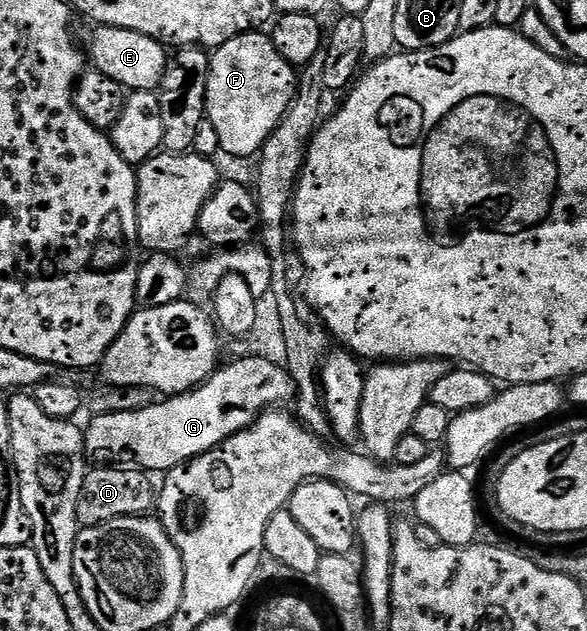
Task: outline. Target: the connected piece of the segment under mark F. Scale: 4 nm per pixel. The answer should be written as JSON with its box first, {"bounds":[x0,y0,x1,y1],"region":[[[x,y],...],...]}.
{"bounds":[206,31,299,157],"region":[[[265,31],[245,32],[224,46],[213,49],[208,74],[208,98],[206,99],[206,119],[216,129],[220,146],[225,155],[257,157],[262,151],[264,142],[276,130],[284,118],[298,91],[299,73],[294,65],[284,62],[276,50],[273,39]]]}

